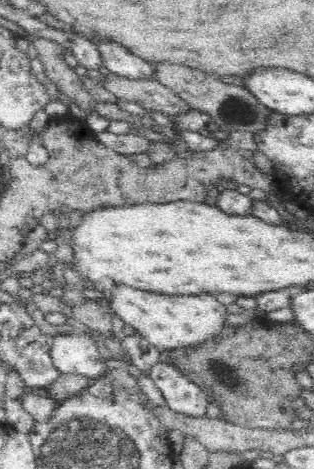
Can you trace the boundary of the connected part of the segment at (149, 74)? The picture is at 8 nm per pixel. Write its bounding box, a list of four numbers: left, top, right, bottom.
[95,42,157,80]

